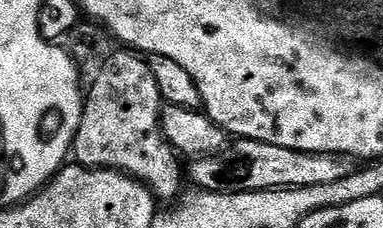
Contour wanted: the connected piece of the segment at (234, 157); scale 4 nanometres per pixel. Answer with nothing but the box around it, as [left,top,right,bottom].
[186,139,357,193]

